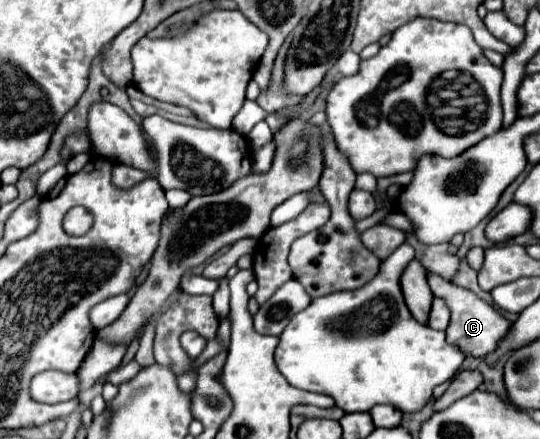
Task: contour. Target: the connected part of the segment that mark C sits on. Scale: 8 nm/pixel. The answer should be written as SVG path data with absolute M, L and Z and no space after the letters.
M429 274L429 286L437 298L443 298L447 308L451 310L451 322L447 326L447 342L457 346L465 356L487 356L497 348L497 342L507 334L511 322L505 320L497 310L493 310L487 302L477 298L471 290L461 288L449 280L443 280L437 274Z

